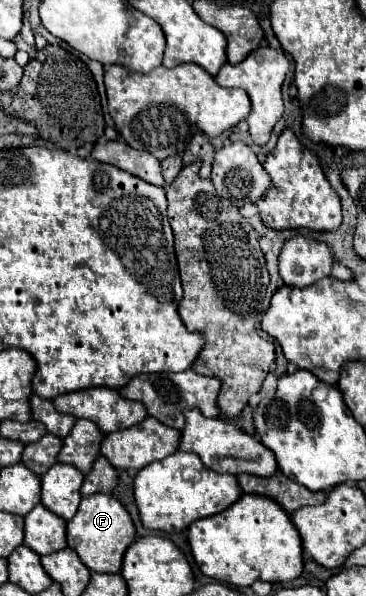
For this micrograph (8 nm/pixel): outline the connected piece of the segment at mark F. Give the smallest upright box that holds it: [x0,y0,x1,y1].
[67,494,135,572]

